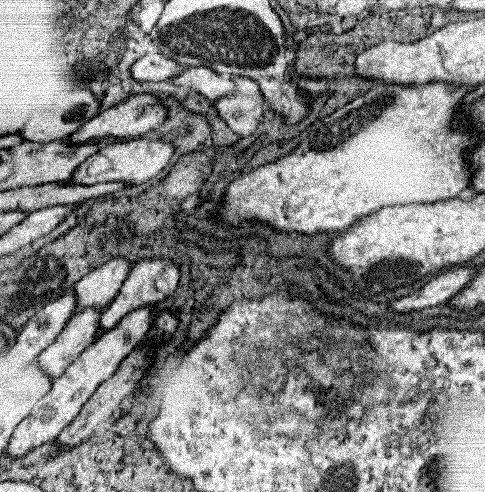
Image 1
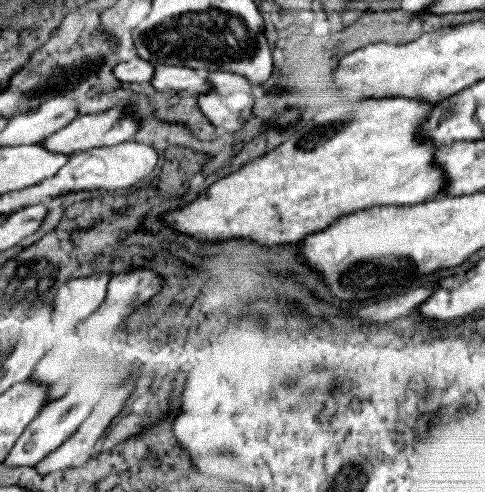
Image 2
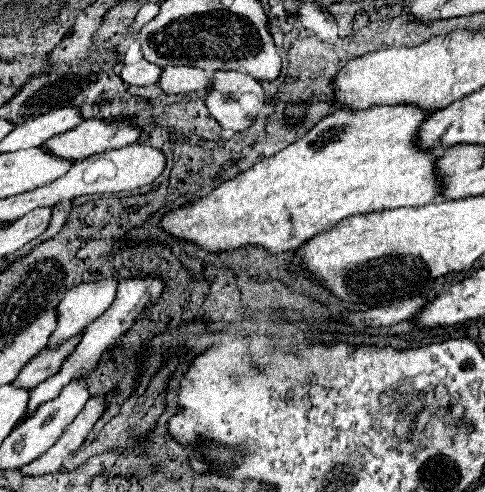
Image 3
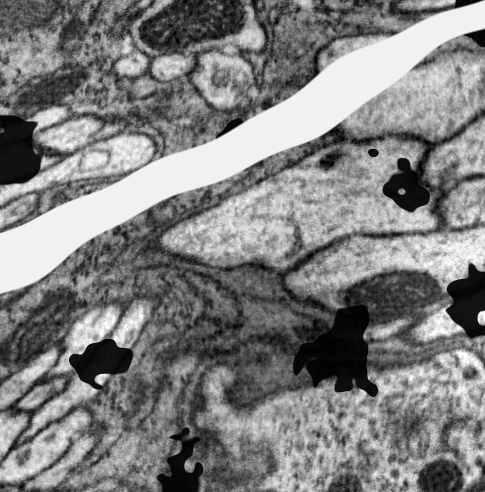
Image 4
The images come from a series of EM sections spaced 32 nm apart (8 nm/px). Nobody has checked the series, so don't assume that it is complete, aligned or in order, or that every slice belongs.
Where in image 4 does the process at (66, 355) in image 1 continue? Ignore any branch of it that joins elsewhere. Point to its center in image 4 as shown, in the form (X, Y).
(44, 390)

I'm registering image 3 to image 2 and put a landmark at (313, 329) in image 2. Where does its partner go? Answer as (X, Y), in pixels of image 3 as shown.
(324, 326)

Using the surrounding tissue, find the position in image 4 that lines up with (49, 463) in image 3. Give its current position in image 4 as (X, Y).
(55, 476)

